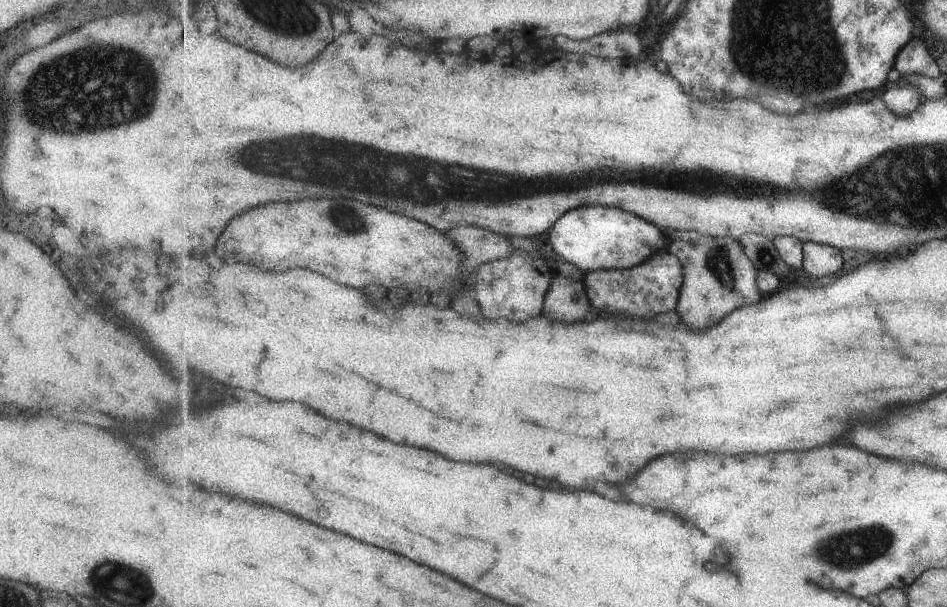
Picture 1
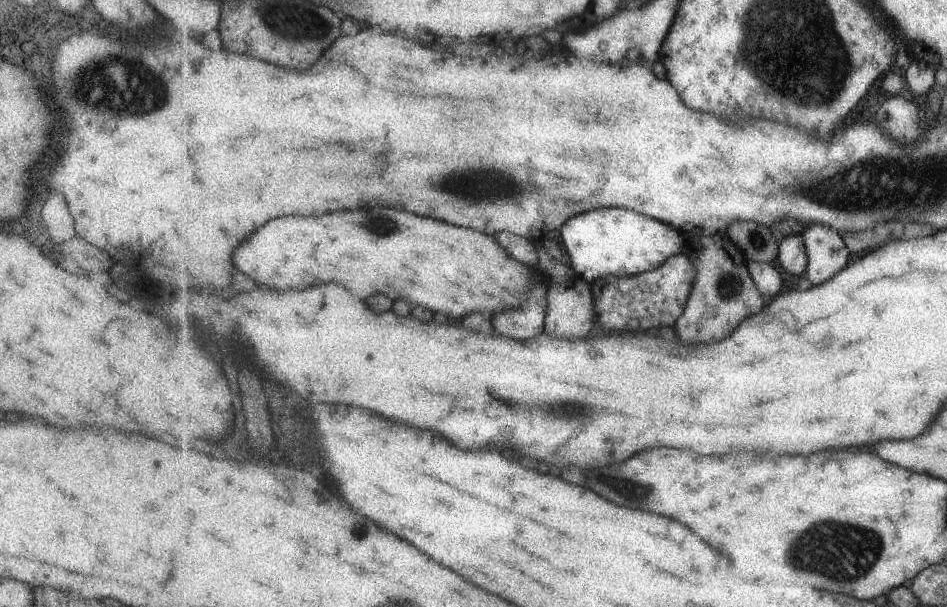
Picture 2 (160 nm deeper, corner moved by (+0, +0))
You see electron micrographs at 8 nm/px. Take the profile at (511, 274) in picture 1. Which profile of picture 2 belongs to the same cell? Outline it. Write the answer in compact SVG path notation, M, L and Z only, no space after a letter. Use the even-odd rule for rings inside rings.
M537 282L531 302L523 310L511 310L511 314L497 314L495 328L497 334L511 336L515 340L527 340L539 336L545 328L545 310L547 310L547 290L549 286Z

